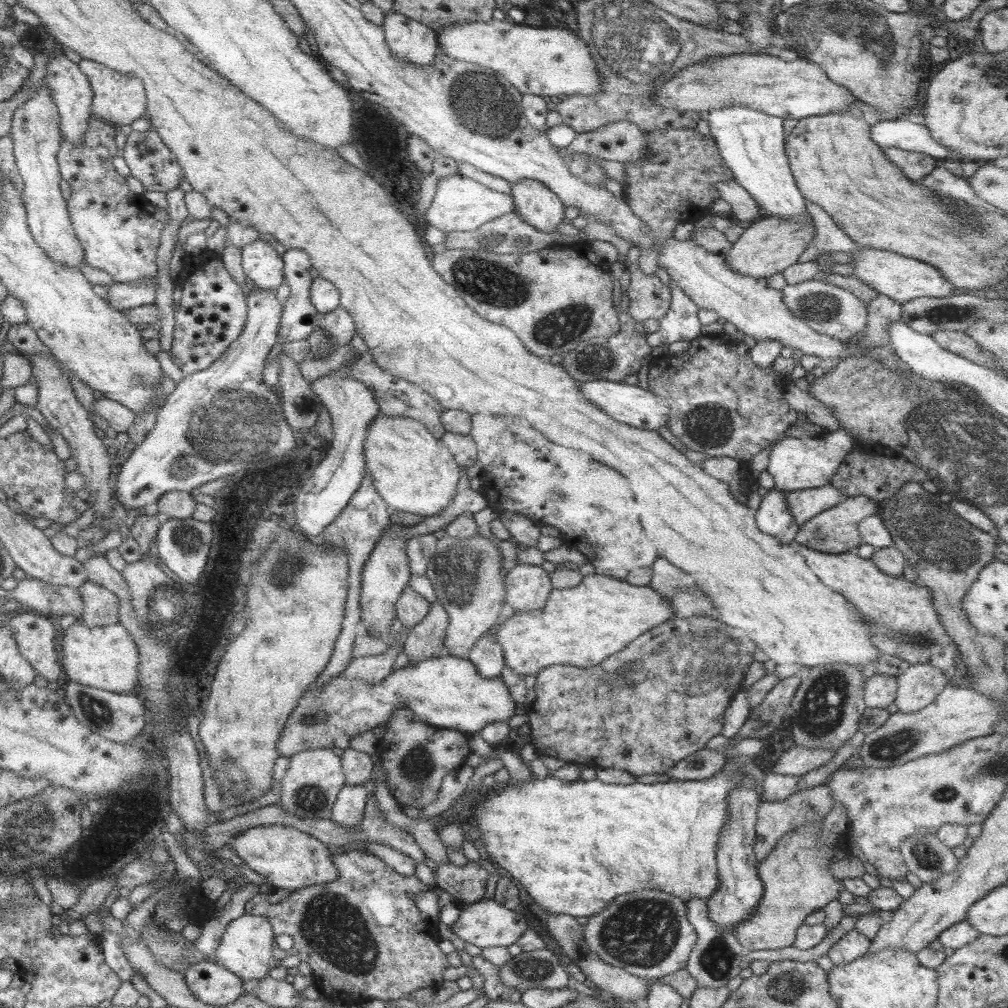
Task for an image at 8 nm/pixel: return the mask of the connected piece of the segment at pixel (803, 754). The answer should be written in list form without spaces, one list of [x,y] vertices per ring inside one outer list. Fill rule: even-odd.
[[[795,746],[792,750],[784,752],[771,769],[773,773],[801,777],[811,770],[816,770],[820,765],[829,764],[834,755],[834,751],[808,750]]]

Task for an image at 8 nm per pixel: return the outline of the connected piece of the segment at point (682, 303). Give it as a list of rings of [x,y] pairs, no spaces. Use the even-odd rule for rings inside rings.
[[[672,279],[671,305],[667,313],[659,319],[659,329],[653,333],[646,333],[647,343],[653,348],[661,344],[672,344],[678,340],[694,340],[702,334],[698,320],[700,308],[680,286]]]

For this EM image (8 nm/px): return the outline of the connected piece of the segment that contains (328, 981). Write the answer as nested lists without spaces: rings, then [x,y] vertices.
[[[356,846],[333,852],[331,859],[339,874],[332,882],[292,891],[276,904],[266,903],[268,899],[264,893],[255,893],[248,900],[246,912],[264,912],[272,924],[275,938],[287,935],[294,940],[290,951],[281,950],[275,942],[272,944],[274,961],[297,957],[301,962],[308,963],[316,982],[320,982],[322,990],[330,999],[334,996],[335,1001],[338,998],[352,998],[362,1003],[372,999],[398,1001],[427,986],[438,990],[444,981],[442,973],[451,965],[447,955],[438,947],[441,936],[437,924],[424,920],[414,902],[415,896],[429,890],[429,886],[424,885],[415,874],[400,874],[381,858]]]

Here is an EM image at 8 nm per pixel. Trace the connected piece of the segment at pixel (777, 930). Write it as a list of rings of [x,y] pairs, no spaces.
[[[816,821],[815,823],[804,823],[795,829],[791,829],[775,844],[773,850],[767,854],[767,857],[759,861],[757,871],[764,889],[762,898],[750,918],[739,922],[731,930],[731,932],[734,932],[739,944],[744,946],[746,950],[777,950],[792,946],[796,931],[803,924],[803,920],[811,912],[822,909],[827,902],[836,900],[839,897],[843,884],[831,871],[831,864],[836,860],[833,859],[833,854],[835,849],[838,849],[838,846],[836,842],[832,845],[822,841],[817,843],[822,827],[822,822]]]

